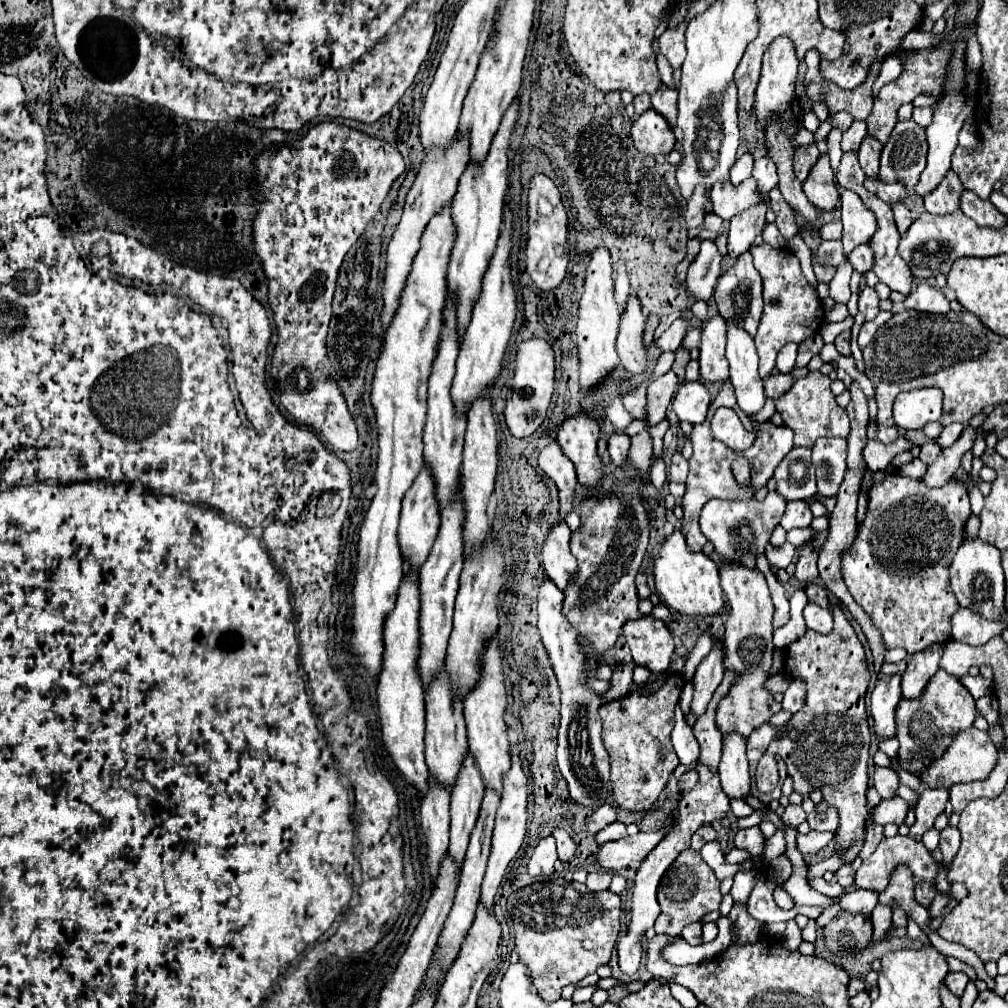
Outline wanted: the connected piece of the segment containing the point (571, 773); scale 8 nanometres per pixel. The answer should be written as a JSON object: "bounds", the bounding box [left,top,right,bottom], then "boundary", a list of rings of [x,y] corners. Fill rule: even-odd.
{"bounds":[537,576,611,808],"boundary":[[[547,576],[543,578],[543,582],[539,586],[537,602],[539,602],[539,606],[537,606],[539,632],[541,632],[543,644],[549,652],[551,664],[555,666],[555,674],[557,674],[559,686],[561,686],[561,726],[559,726],[557,764],[559,764],[563,778],[569,784],[571,800],[579,802],[583,806],[595,808],[597,804],[605,802],[605,792],[611,790],[607,750],[601,740],[601,718],[597,714],[601,702],[599,702],[597,694],[593,694],[585,688],[587,678],[585,678],[583,660],[587,658],[587,654],[581,650],[575,630],[571,630],[571,626],[567,624],[567,620],[561,614],[563,592]]]}

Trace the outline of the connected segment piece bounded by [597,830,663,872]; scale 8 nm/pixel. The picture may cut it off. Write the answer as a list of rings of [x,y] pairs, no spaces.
[[[639,832],[635,836],[627,836],[621,840],[605,842],[599,846],[597,862],[605,870],[619,872],[627,868],[631,862],[641,862],[663,838],[663,832]]]

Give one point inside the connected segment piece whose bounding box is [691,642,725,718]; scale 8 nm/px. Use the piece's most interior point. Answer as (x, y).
(709, 674)

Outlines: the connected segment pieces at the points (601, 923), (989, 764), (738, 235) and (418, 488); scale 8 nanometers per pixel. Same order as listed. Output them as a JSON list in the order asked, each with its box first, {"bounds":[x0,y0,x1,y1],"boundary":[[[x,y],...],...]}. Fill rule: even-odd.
[{"bounds":[507,878,621,1002],"boundary":[[[565,878],[535,882],[507,896],[519,962],[529,968],[533,986],[543,1002],[559,1000],[567,984],[583,980],[611,960],[621,928],[619,910],[621,900],[611,890],[591,892],[585,884],[567,882]]]},{"bounds":[919,726,997,790],"boundary":[[[971,726],[971,728],[961,730],[951,736],[949,748],[943,752],[943,756],[931,760],[931,764],[919,774],[919,780],[933,790],[937,790],[937,788],[949,790],[961,782],[973,782],[973,780],[987,778],[991,774],[991,770],[995,768],[995,762],[997,762],[997,750],[995,750],[995,744],[991,742],[989,734]]]},{"bounds":[729,202,767,256],"boundary":[[[759,202],[741,214],[733,216],[729,222],[729,256],[741,256],[747,252],[755,240],[755,236],[761,234],[765,226],[765,212],[767,212],[767,202]]]},{"bounds":[399,468,439,572],"boundary":[[[427,468],[421,470],[419,478],[415,478],[411,490],[407,490],[405,498],[403,498],[403,508],[401,508],[401,522],[399,522],[399,548],[401,554],[407,562],[411,562],[409,566],[419,572],[421,566],[425,564],[427,556],[431,554],[433,542],[437,538],[439,532],[439,506],[435,504],[435,492],[433,492],[433,482],[431,482],[431,474],[427,474]]]}]

